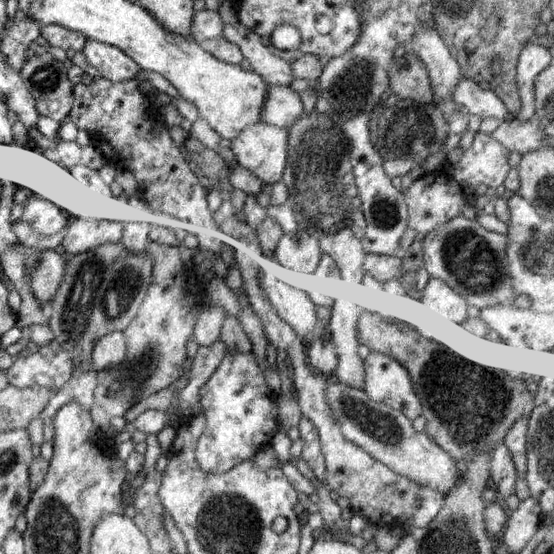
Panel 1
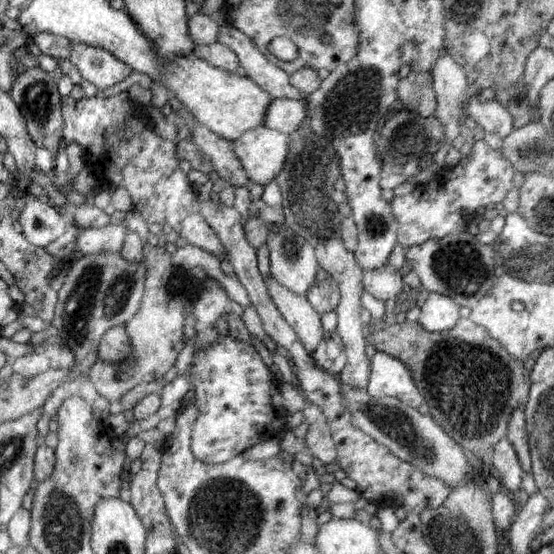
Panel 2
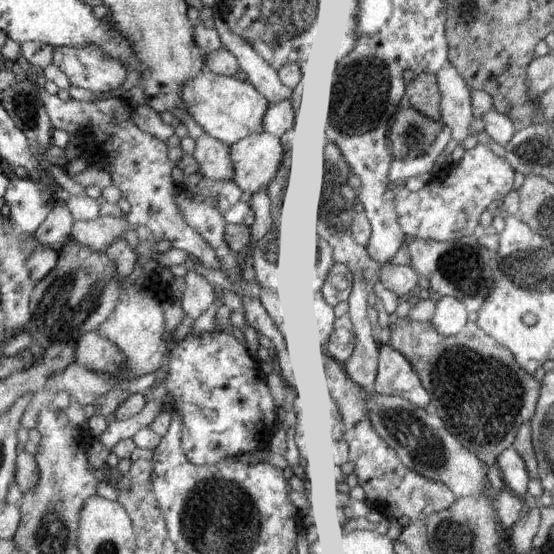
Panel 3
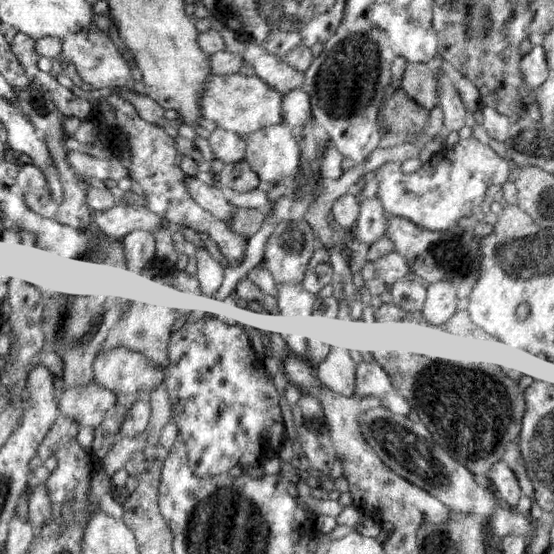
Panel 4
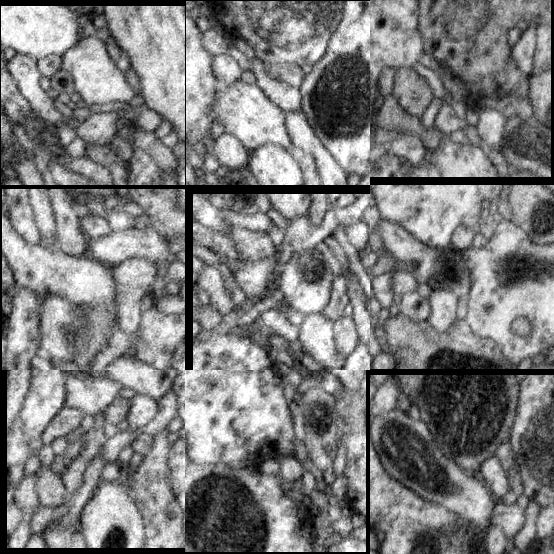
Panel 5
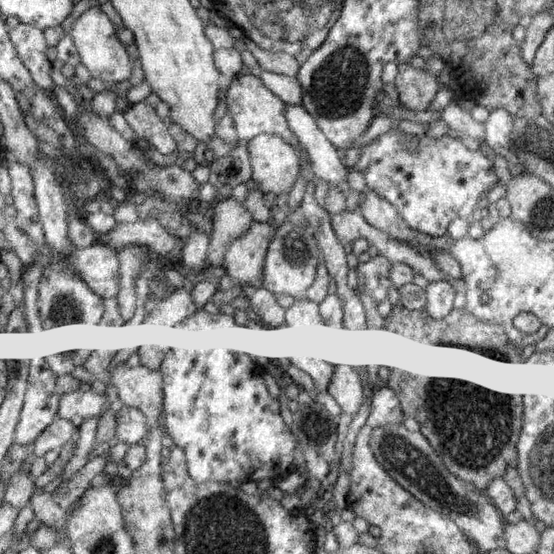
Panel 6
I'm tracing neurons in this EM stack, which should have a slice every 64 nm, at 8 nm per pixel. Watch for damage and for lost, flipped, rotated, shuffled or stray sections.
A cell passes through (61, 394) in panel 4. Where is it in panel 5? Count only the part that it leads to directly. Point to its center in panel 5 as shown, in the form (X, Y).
(93, 395)

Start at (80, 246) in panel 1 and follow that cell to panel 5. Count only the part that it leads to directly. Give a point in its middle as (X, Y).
(118, 247)

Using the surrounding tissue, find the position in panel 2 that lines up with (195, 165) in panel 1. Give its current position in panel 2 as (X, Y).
(188, 164)

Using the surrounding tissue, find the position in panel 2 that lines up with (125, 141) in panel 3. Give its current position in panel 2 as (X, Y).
(131, 144)

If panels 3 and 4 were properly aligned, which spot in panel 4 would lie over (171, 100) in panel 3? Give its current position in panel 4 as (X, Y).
(173, 95)

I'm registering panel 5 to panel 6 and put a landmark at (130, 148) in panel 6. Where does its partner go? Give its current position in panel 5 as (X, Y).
(127, 165)

